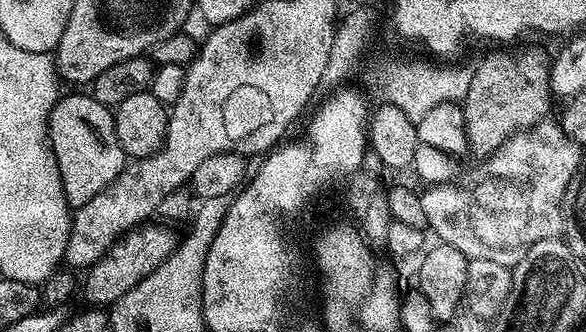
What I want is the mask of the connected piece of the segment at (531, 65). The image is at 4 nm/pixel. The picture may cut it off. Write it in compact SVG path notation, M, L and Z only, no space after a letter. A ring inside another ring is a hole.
M527 46L524 50L499 50L496 54L487 54L477 62L473 72L473 84L469 84L469 92L461 103L465 116L465 132L467 144L479 156L486 156L496 150L502 142L511 138L518 130L527 130L530 126L542 121L548 114L547 109L553 103L551 92L551 63L543 50L535 46Z

